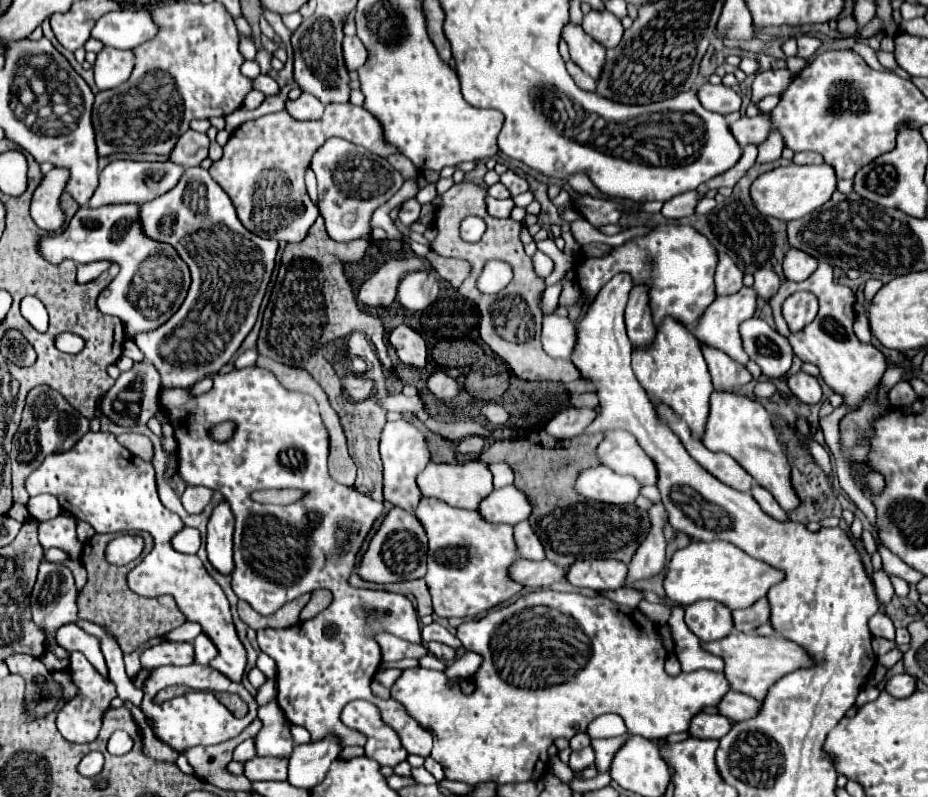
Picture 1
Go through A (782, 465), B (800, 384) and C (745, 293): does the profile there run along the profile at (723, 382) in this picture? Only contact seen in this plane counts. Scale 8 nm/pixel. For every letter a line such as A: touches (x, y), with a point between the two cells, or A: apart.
A: touches (724, 390)
B: apart
C: touches (725, 353)

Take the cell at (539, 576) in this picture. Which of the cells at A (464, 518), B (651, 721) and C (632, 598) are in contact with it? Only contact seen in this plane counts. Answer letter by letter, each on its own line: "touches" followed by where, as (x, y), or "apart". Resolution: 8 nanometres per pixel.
A: touches (513, 577)
B: touches (538, 588)
C: apart

